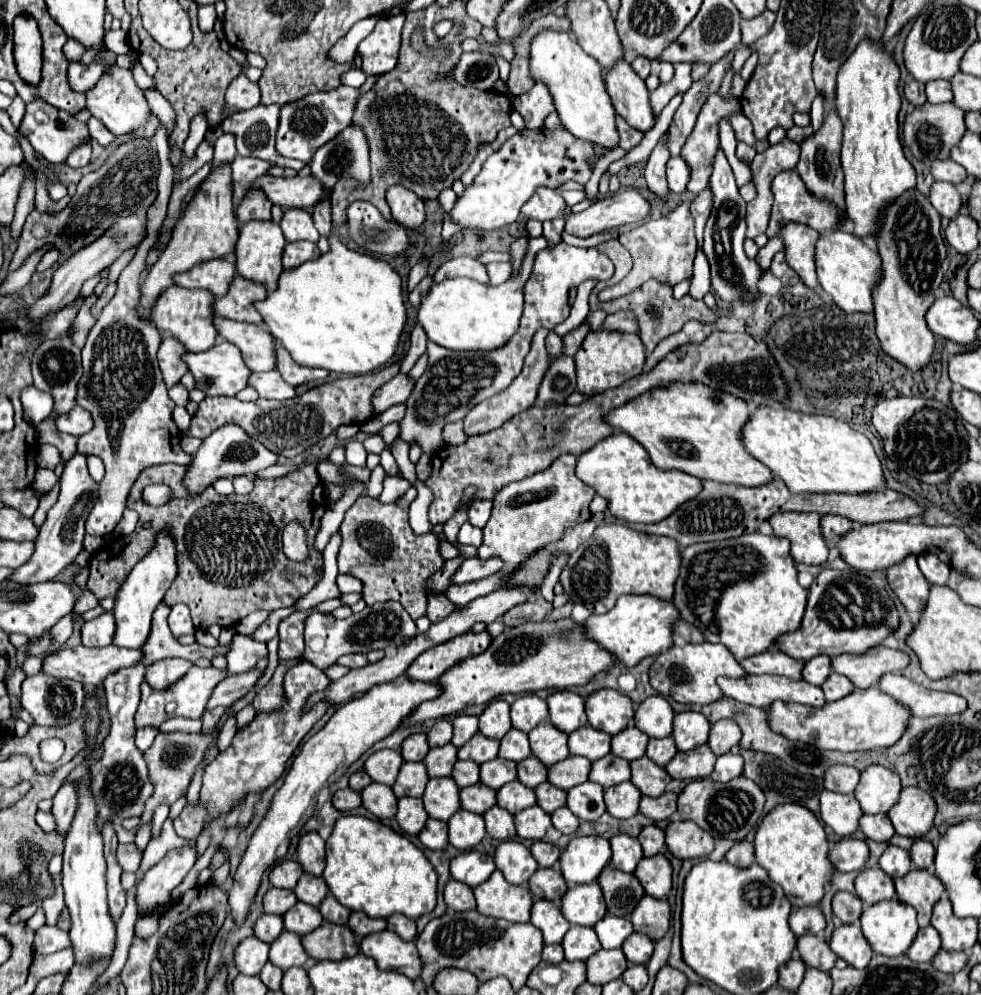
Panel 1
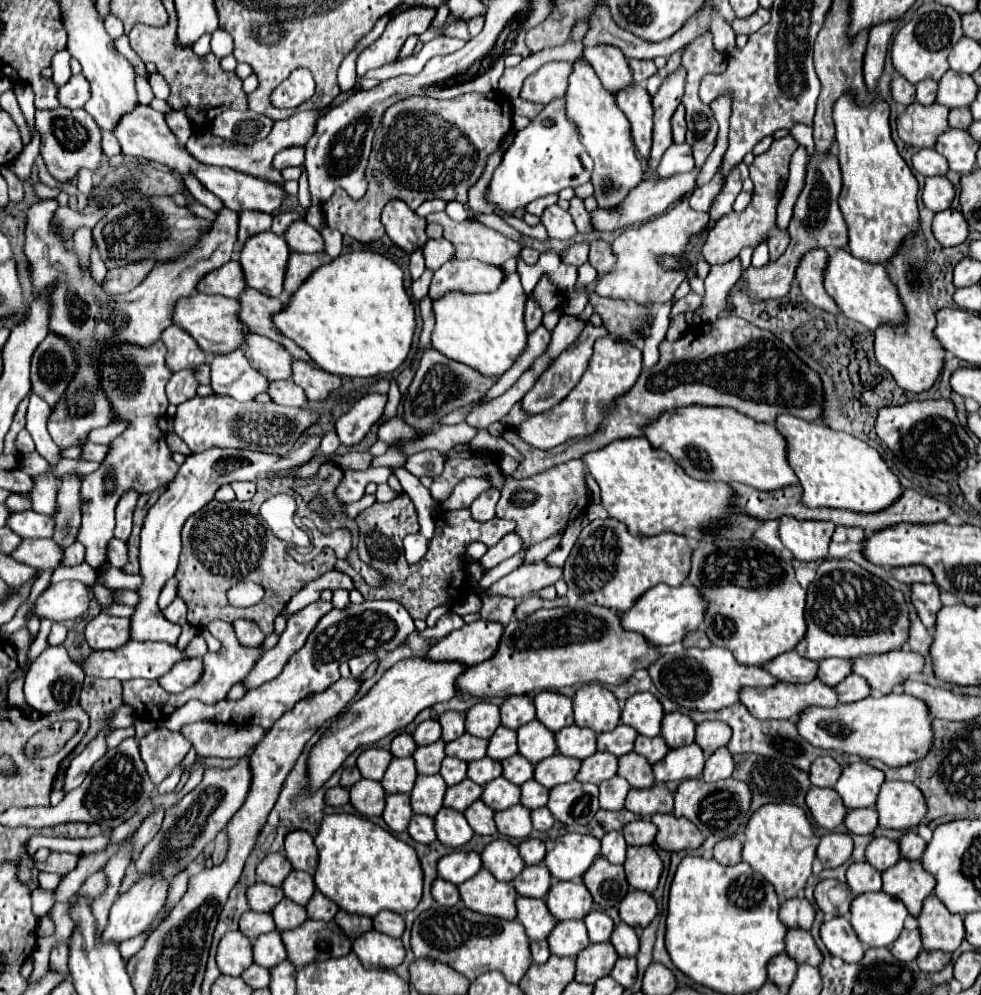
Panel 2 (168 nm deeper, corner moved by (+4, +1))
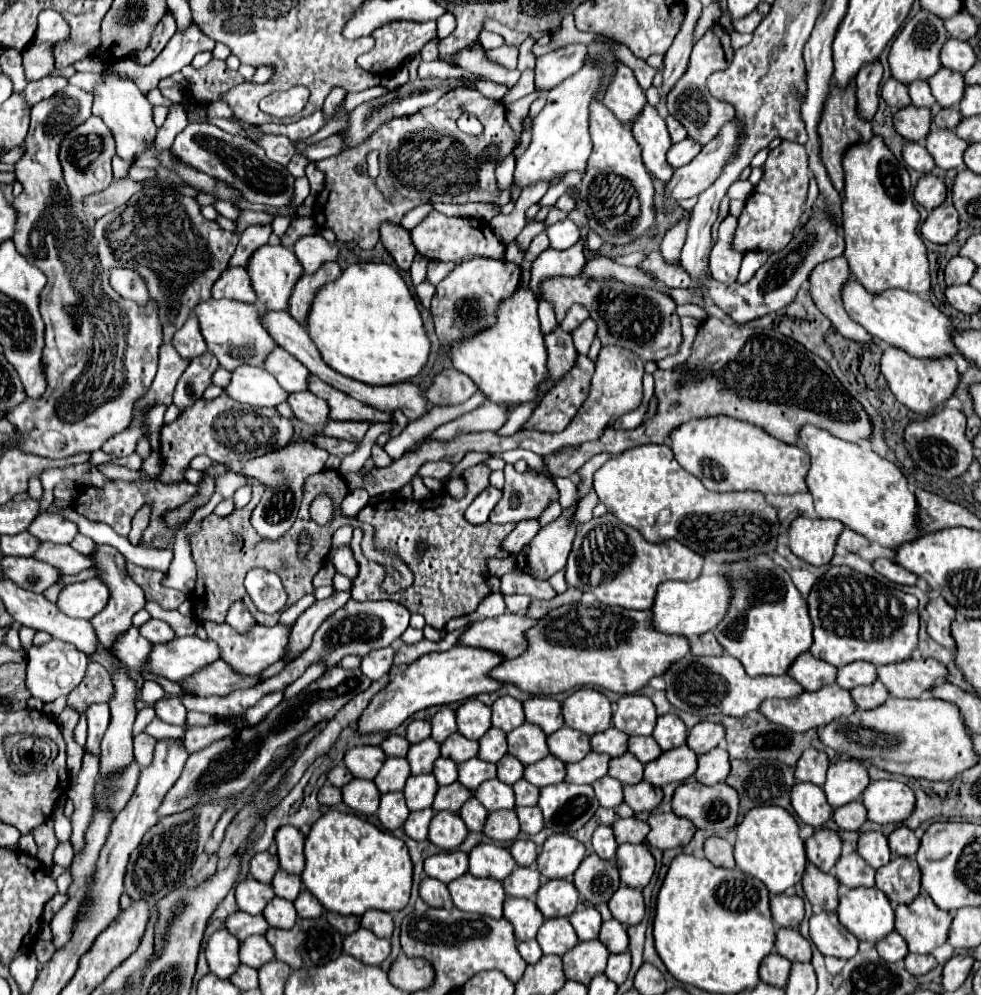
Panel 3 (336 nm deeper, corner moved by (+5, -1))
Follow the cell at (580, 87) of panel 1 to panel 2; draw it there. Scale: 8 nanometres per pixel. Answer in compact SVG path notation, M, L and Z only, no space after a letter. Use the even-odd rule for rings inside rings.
M573 64L573 74L569 76L567 88L567 112L569 118L579 126L581 144L595 162L591 182L597 208L617 208L627 198L627 194L643 180L643 168L635 154L629 120L619 110L615 98L609 96L605 88L601 88L601 82L597 80L597 74L589 64Z

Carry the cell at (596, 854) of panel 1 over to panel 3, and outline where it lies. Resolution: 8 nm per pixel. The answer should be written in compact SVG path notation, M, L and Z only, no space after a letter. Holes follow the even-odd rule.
M552 834L538 854L538 872L548 880L566 878L584 860L584 852L584 844L570 834Z

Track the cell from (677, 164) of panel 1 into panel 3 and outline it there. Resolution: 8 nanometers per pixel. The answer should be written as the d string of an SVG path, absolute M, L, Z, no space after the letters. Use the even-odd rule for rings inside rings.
M686 138L686 140L678 142L678 144L672 144L670 150L668 150L668 154L666 154L666 158L668 158L670 166L680 168L680 166L692 162L698 156L700 150L702 150L700 144L696 144L696 142L692 142L692 140Z

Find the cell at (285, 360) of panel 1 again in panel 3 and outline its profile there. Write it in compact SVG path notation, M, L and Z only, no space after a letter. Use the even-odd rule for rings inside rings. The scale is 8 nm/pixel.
M314 374L308 376L308 390L328 402L332 420L370 420L370 422L382 420L384 422L384 420L392 418L390 414L384 414L372 406L366 406L366 404L358 402L356 398L328 386L320 378L316 378Z

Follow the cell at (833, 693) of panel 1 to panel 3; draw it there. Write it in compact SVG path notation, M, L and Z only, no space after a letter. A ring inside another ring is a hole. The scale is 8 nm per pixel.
M880 680L872 682L872 686L856 686L856 690L850 690L850 694L860 710L876 708L888 698L888 690Z

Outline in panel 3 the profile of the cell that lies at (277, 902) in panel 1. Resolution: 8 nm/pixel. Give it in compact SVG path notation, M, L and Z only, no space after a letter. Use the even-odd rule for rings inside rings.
M254 878L242 880L236 886L236 902L238 908L248 912L248 914L262 914L264 906L274 898L276 894L272 892L270 884L262 884Z

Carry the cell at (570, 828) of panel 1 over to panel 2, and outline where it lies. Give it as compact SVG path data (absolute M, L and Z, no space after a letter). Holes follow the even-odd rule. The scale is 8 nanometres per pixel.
M537 808L537 810L531 810L531 822L533 822L535 830L547 832L547 830L551 830L555 820L547 808Z

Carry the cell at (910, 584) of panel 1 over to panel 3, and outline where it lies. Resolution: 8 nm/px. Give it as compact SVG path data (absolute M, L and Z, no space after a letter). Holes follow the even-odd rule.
M932 598L926 606L926 612L928 612L926 630L930 638L942 644L944 648L954 648L954 640L950 636L950 624L956 616L956 610L952 610L952 606L948 606L948 602L944 602L942 598Z

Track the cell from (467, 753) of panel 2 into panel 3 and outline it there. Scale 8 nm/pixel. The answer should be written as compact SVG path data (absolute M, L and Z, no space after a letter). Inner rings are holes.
M452 734L442 744L442 756L444 758L450 758L450 760L454 760L458 764L462 764L462 762L478 756L478 750L480 750L478 742L476 740L468 740L462 734Z

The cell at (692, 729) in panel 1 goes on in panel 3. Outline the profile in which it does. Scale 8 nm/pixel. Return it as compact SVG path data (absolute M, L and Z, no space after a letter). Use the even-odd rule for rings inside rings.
M664 714L664 716L658 716L658 724L652 736L656 738L662 750L672 750L686 744L688 730L676 714Z

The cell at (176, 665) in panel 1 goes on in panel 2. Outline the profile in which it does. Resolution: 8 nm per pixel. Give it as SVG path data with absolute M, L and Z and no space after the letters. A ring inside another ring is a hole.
M193 658L193 660L183 660L181 664L175 664L173 670L169 670L165 676L159 678L159 684L175 694L175 692L183 692L189 686L197 684L201 680L203 674L203 660L201 658Z

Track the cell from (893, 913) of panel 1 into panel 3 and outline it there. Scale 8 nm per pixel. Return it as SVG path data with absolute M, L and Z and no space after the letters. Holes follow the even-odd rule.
M878 888L844 890L836 914L858 940L876 944L884 934L894 932L894 908Z

